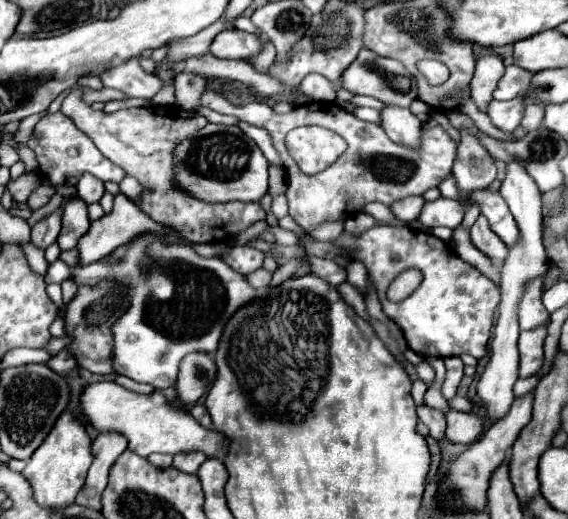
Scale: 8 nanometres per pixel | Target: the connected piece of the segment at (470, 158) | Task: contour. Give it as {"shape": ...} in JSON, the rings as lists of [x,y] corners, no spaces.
{"shape":[[[465,129],[459,131],[459,145],[453,173],[463,193],[489,187],[495,181],[495,161],[477,137]]]}

